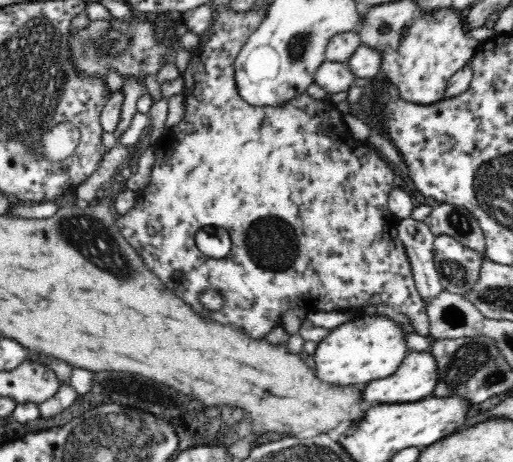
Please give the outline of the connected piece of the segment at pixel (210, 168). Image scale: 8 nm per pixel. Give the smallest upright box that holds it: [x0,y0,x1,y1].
[116,27,430,337]

